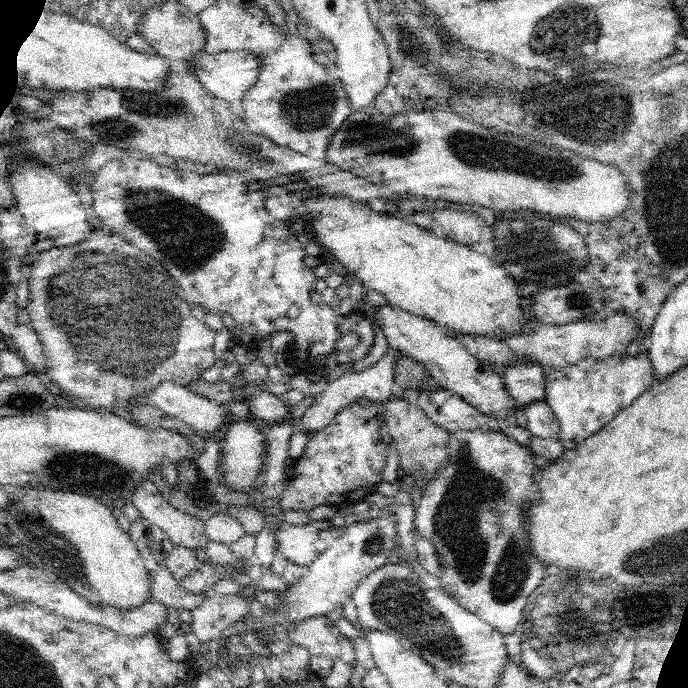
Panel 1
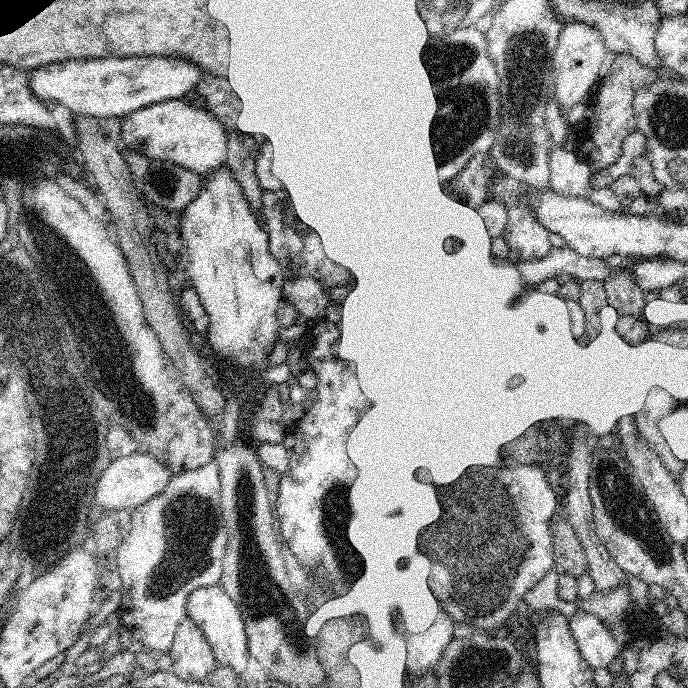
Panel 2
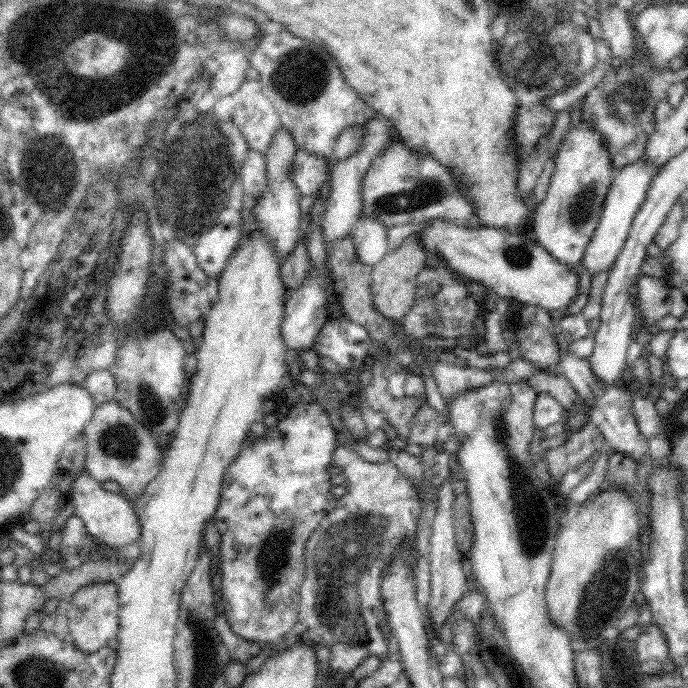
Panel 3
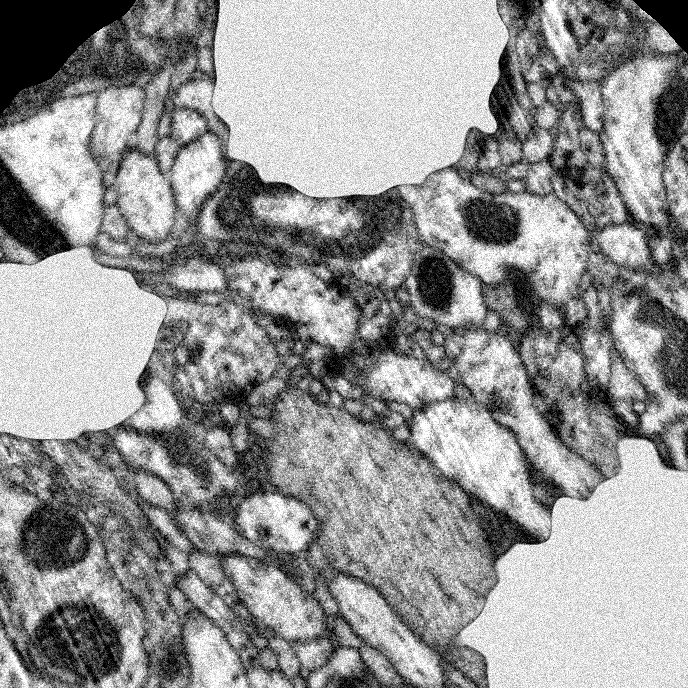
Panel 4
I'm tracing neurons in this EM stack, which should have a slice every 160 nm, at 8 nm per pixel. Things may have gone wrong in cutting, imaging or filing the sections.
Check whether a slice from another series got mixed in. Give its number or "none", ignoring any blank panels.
none

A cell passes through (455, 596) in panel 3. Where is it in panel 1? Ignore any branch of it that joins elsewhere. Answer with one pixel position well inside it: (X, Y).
(204, 416)

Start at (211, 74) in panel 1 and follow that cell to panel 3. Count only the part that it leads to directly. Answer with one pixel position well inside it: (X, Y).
(111, 519)

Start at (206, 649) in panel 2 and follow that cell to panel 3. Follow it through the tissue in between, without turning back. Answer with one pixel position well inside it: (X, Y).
(93, 613)

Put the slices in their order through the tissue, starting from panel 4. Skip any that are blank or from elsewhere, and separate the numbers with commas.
4, 2, 1, 3

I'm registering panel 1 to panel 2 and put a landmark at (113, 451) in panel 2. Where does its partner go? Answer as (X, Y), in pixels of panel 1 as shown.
(400, 95)

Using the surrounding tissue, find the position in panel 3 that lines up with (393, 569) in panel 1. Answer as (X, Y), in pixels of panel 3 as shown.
(545, 231)

